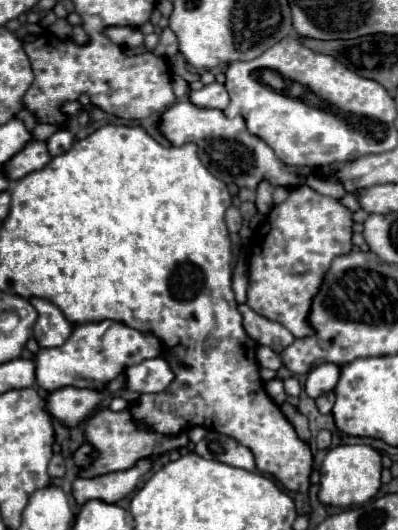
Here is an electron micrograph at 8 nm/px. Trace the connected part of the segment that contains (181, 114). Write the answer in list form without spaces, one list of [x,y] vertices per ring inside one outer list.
[[[188,100],[176,102],[172,108],[168,108],[162,114],[160,130],[174,146],[184,146],[188,142],[198,144],[198,156],[202,164],[222,182],[226,184],[232,182],[238,188],[256,190],[256,186],[264,180],[270,182],[272,186],[294,188],[294,186],[302,186],[310,174],[316,174],[316,168],[290,166],[290,164],[284,164],[280,158],[276,158],[274,150],[264,140],[248,132],[242,116],[236,116],[232,120],[232,118],[226,118],[222,110],[198,108]]]

